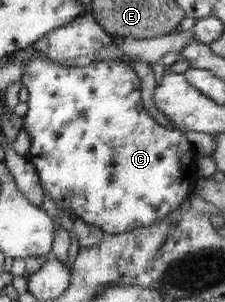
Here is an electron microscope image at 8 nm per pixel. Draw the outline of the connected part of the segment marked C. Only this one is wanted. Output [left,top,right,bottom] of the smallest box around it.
[20,56,198,233]

